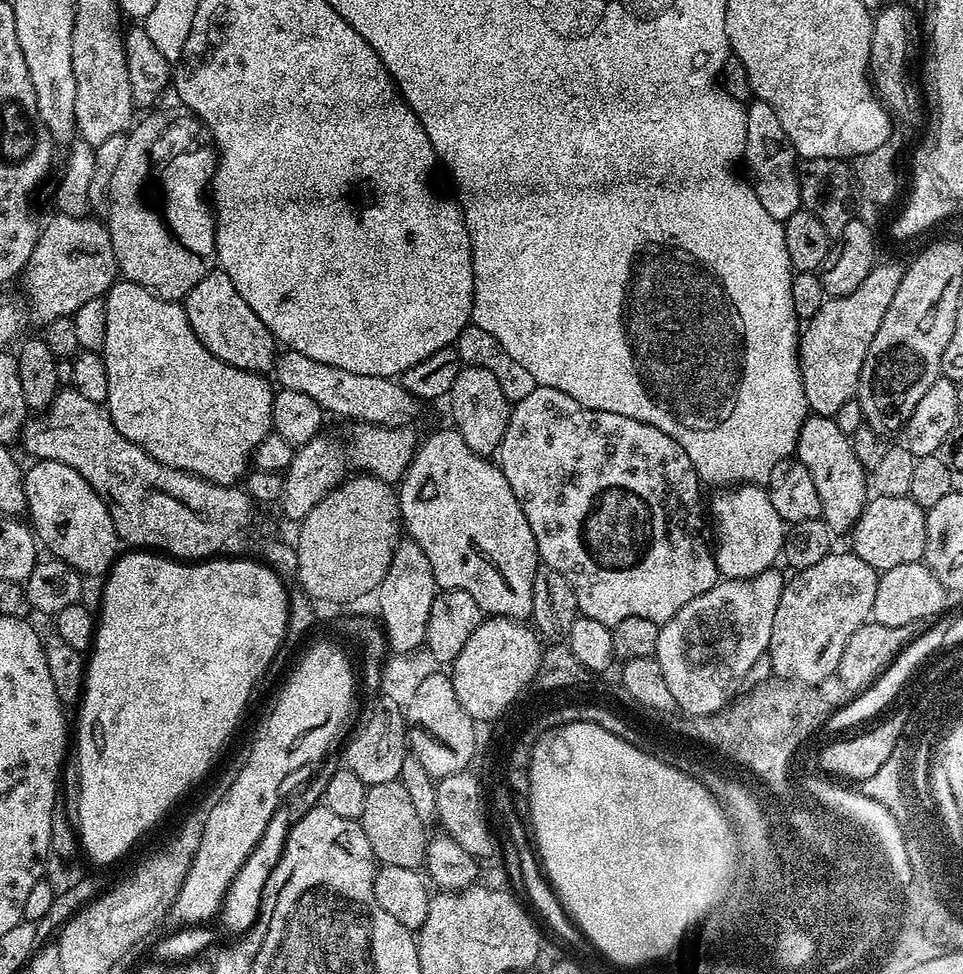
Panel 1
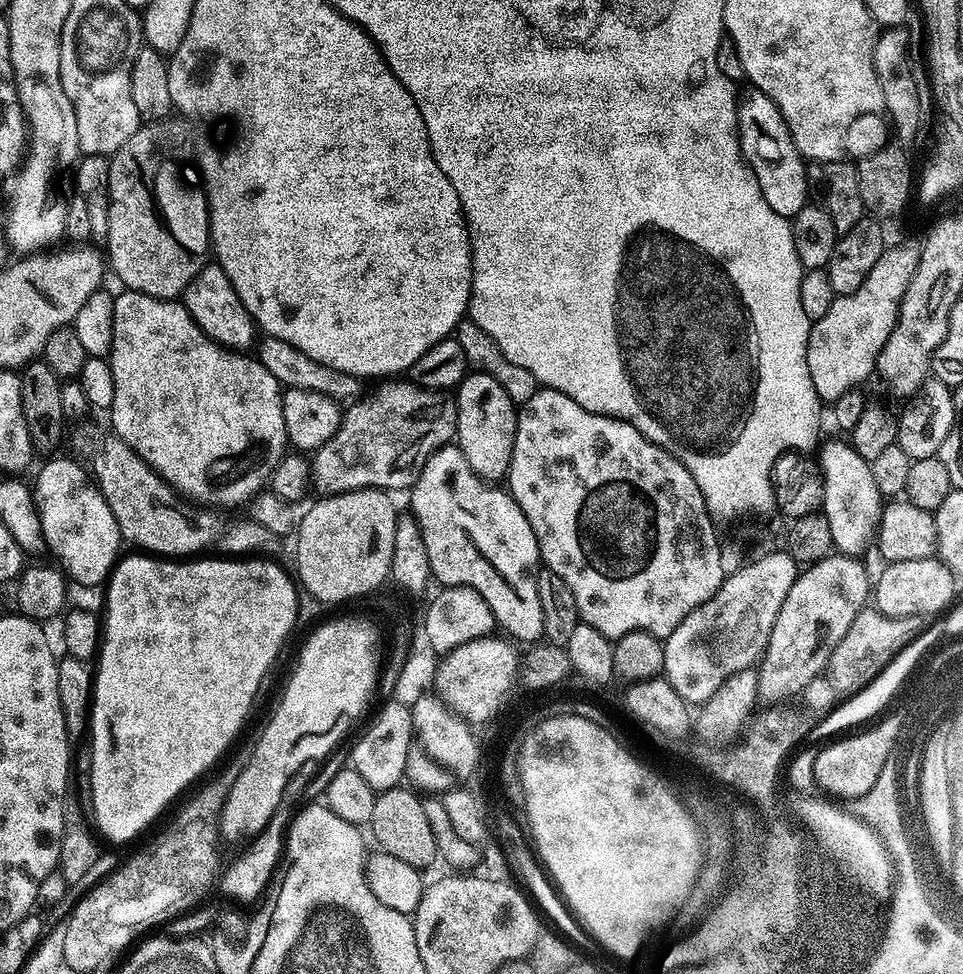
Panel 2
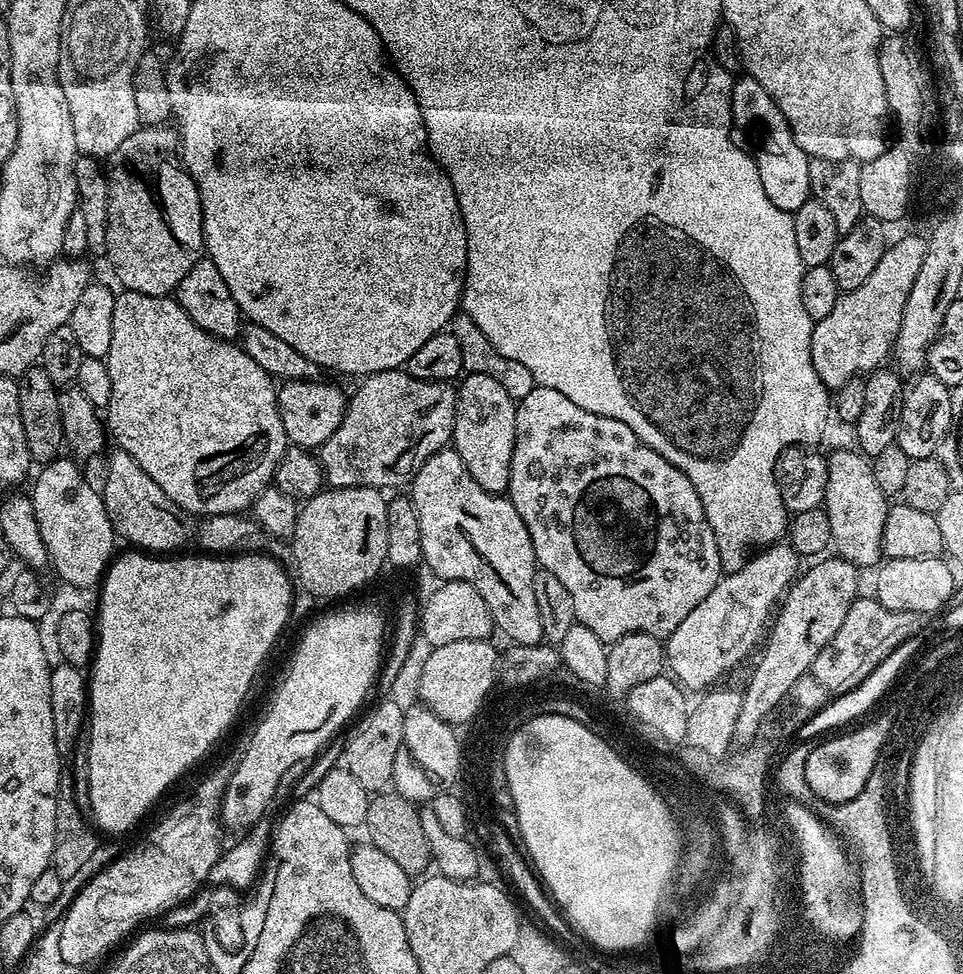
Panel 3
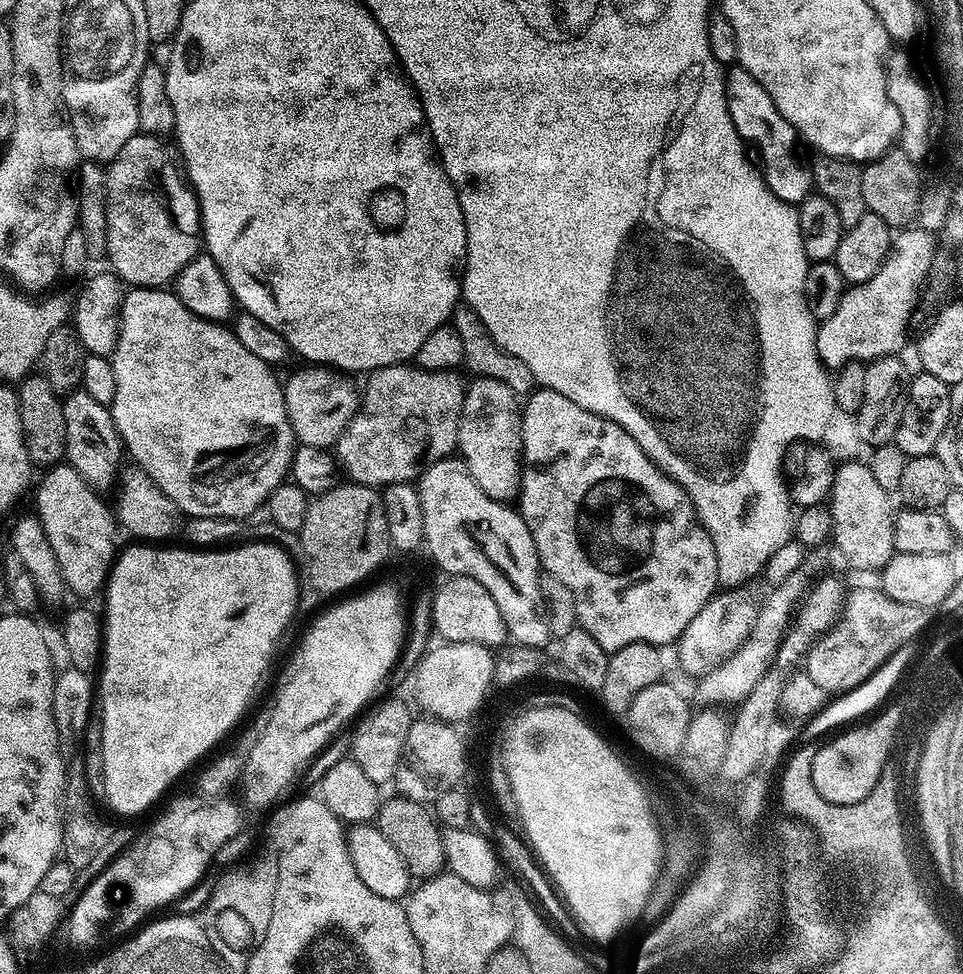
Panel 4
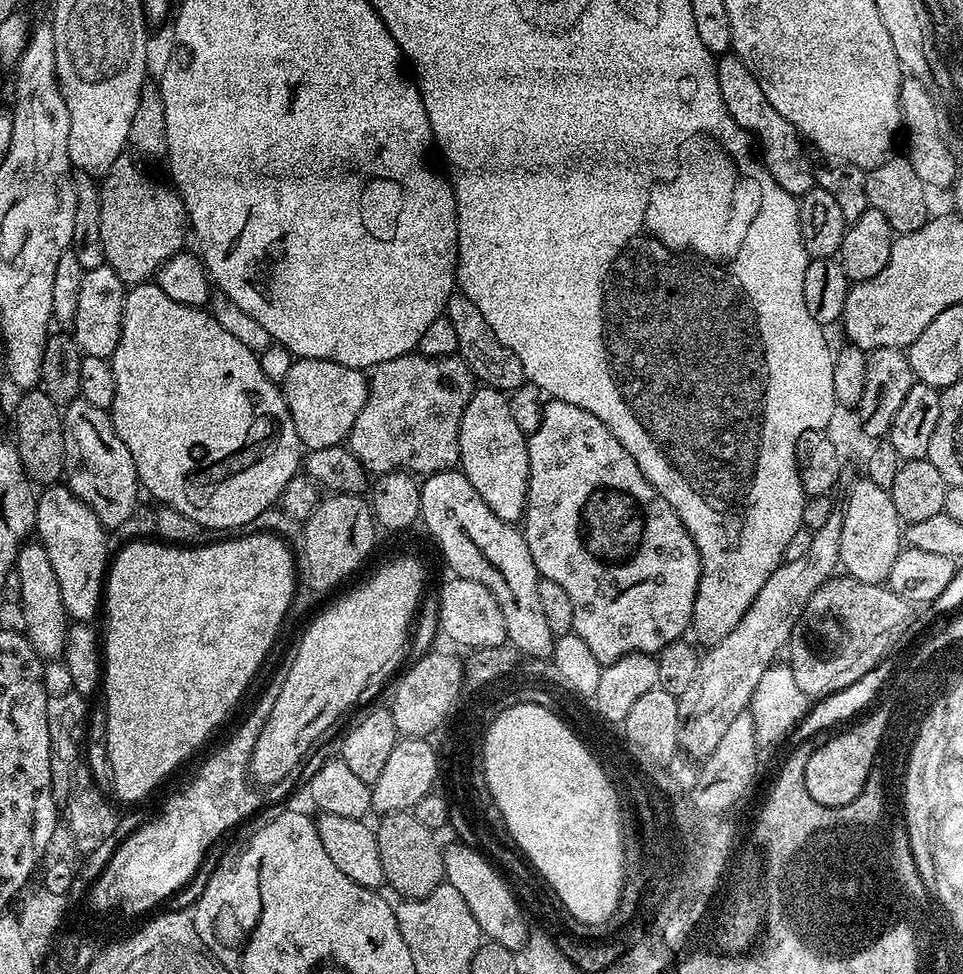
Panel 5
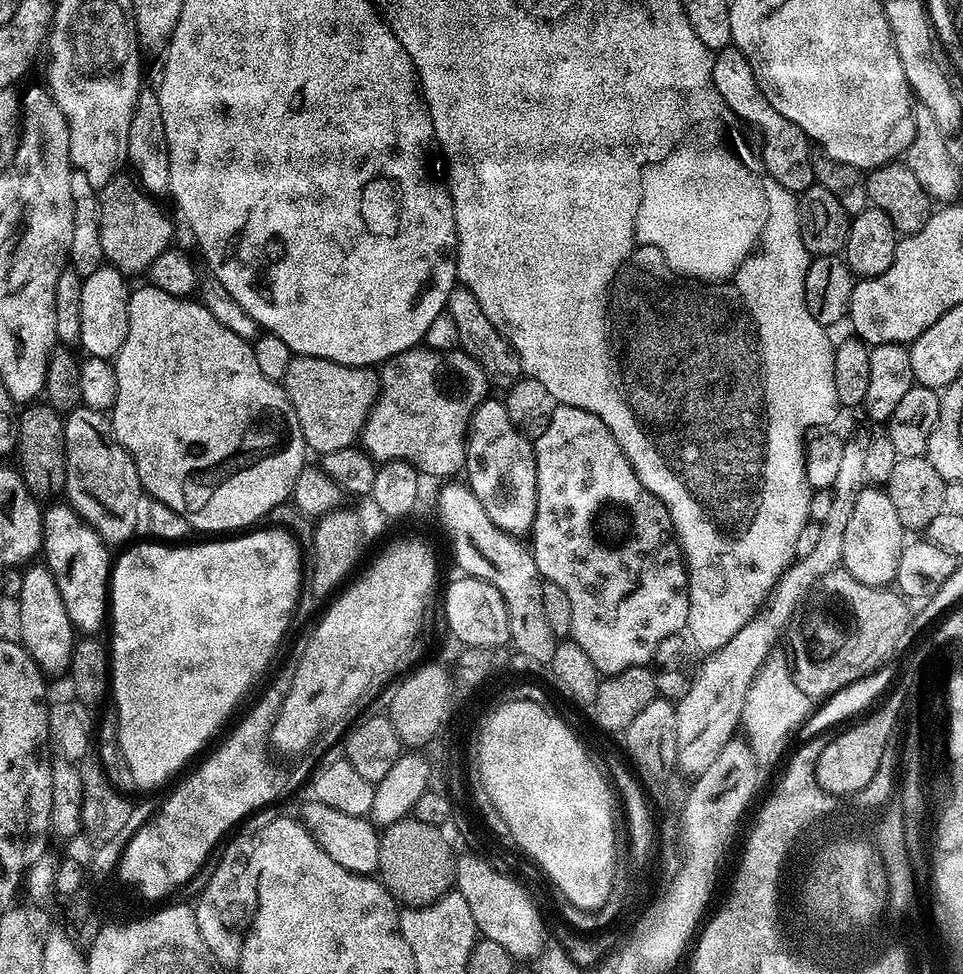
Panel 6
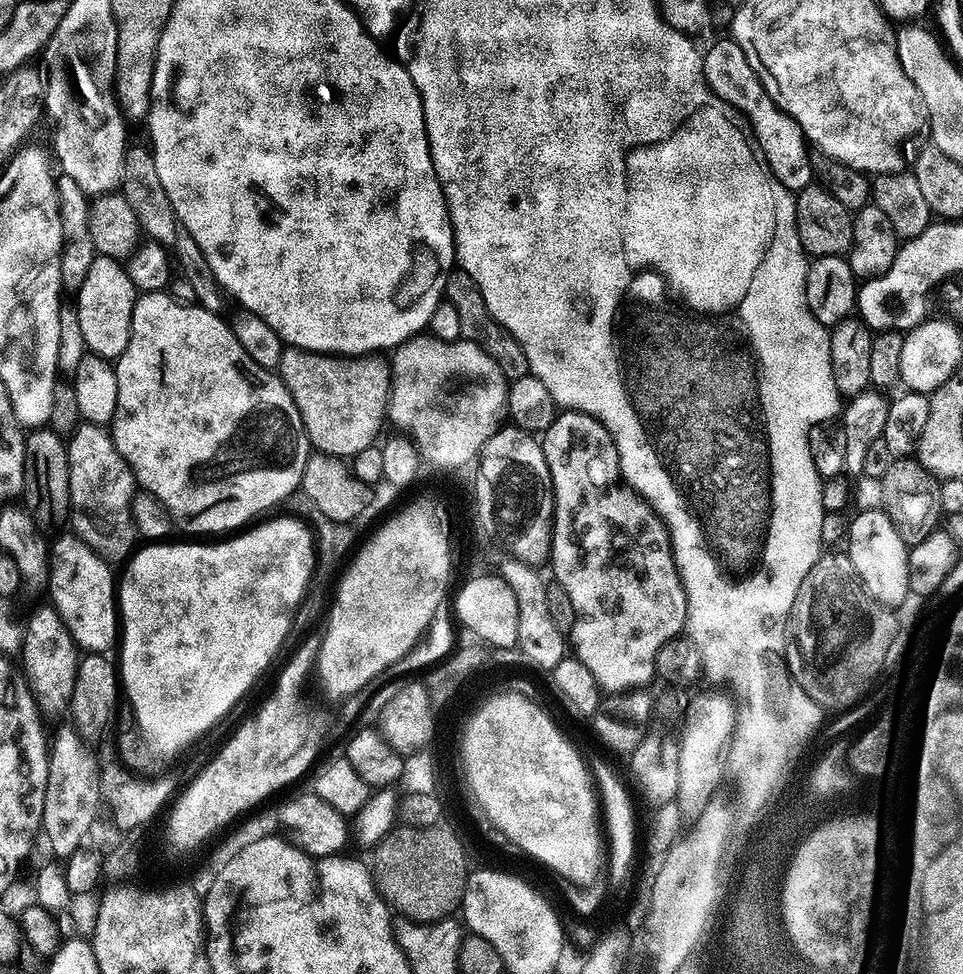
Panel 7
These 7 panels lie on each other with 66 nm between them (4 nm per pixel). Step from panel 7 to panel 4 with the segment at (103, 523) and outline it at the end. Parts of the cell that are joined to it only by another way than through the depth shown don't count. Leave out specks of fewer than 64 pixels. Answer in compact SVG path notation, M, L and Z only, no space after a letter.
M83 390L67 393L62 403L62 418L66 418L66 462L90 487L105 490L104 488L110 487L112 483L113 487L122 472L120 455L123 457L126 449L120 442L109 405L94 402L94 398L90 398L90 394Z

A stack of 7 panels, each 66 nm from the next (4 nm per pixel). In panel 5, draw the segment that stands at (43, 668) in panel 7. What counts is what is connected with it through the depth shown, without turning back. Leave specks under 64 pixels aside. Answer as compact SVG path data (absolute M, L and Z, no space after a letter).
M39 542L25 543L16 556L14 568L22 578L22 598L19 606L24 612L22 628L28 641L42 658L63 657L70 617L64 609L62 590L58 590L58 574L54 574L54 566L50 566L50 554L46 554L43 544Z

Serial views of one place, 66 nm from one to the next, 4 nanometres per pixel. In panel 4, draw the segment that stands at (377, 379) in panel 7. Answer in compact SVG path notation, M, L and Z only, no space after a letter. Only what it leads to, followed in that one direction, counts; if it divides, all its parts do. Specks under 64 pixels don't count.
M300 366L289 380L283 381L284 401L292 423L293 437L301 445L331 449L358 407L358 388L345 373L327 366Z

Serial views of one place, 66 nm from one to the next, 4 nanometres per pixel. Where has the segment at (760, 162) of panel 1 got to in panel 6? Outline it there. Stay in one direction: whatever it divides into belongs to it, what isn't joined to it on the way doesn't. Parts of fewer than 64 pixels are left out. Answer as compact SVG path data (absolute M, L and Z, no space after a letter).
M734 46L721 48L715 53L712 61L712 77L714 86L718 94L722 94L726 106L730 106L730 110L734 110L736 117L745 125L753 124L760 131L760 136L764 139L762 159L774 182L778 182L778 186L782 186L787 192L793 194L805 192L807 188L812 187L814 170L812 156L810 151L808 152L808 148L810 149L808 136L798 125L790 122L790 118L778 114L778 110L770 106L766 94L762 94L754 78L754 70L748 59Z

